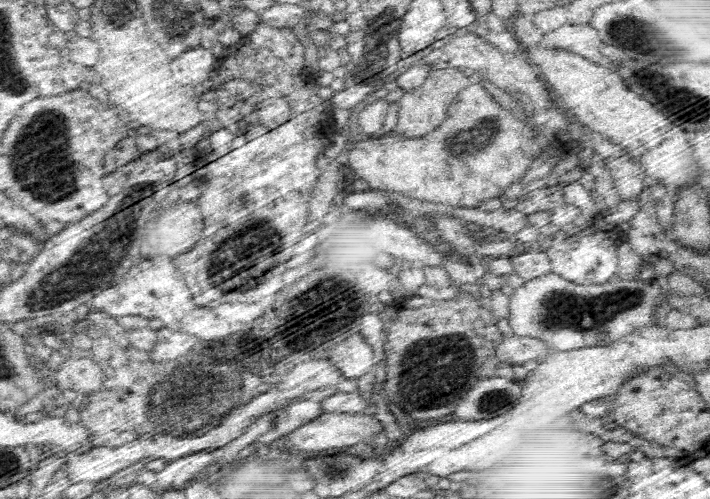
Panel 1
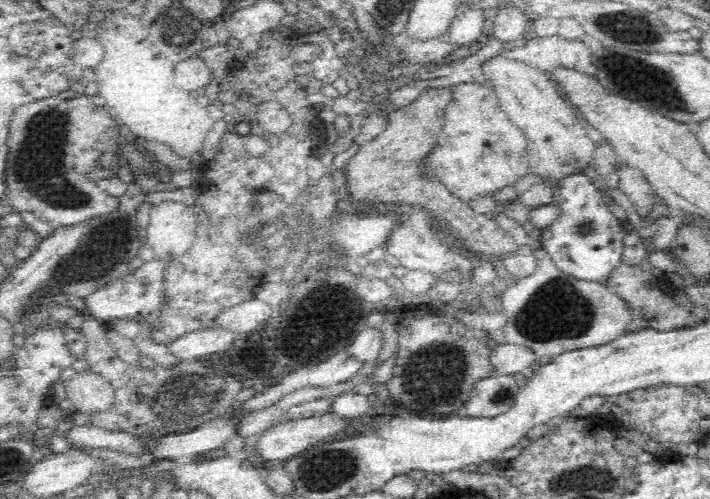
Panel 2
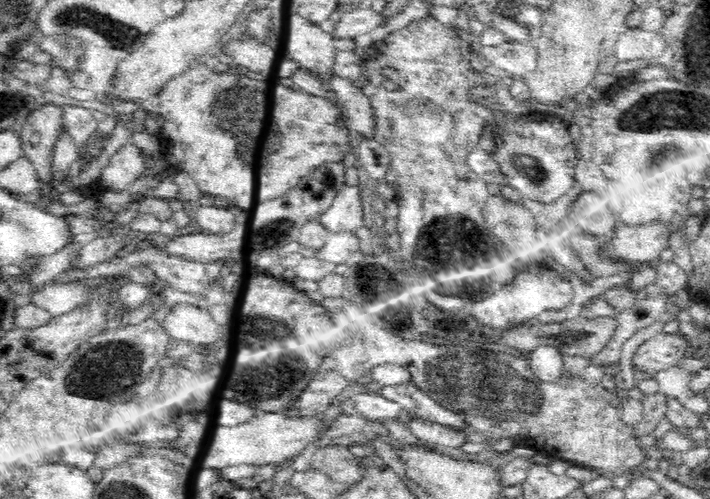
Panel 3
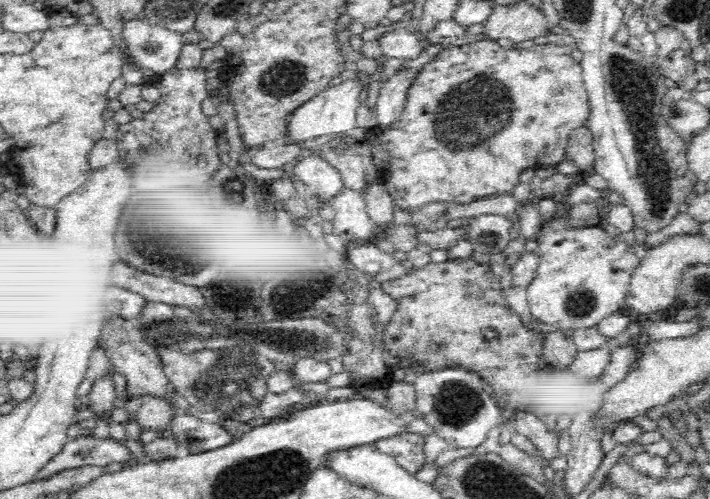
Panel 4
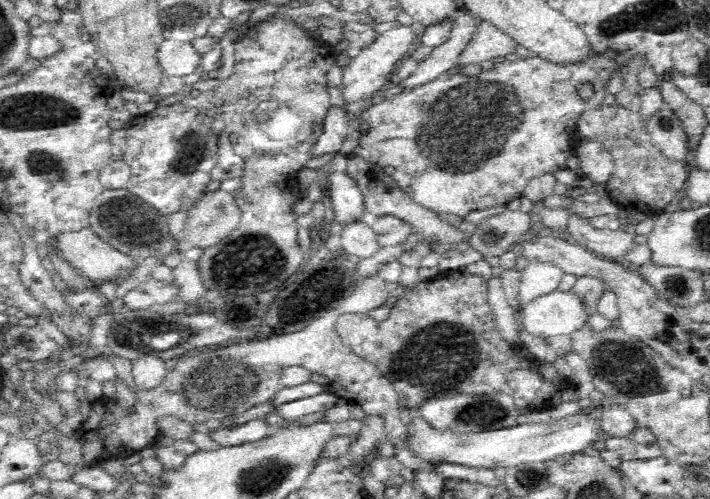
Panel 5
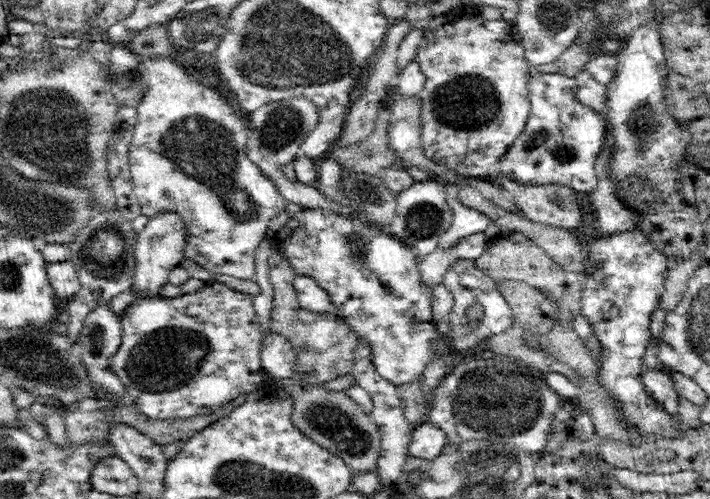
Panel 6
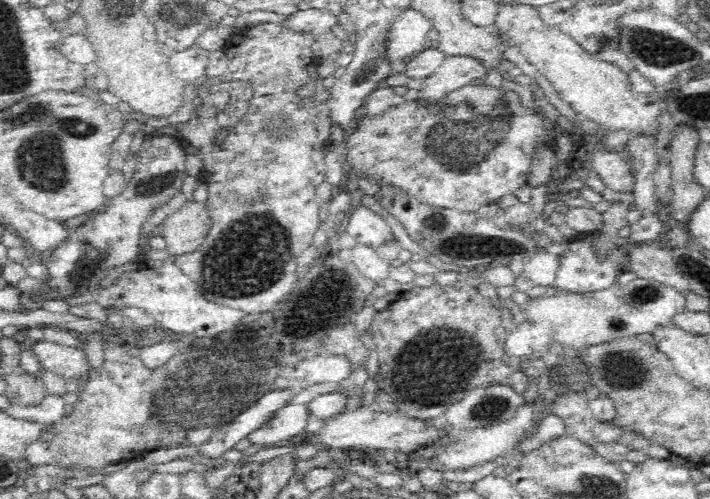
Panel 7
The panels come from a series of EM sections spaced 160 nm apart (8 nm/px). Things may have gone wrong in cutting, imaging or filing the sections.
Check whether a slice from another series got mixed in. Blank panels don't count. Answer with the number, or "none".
6

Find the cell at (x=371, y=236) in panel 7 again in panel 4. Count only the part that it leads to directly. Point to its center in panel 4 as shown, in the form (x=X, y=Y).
(x=327, y=182)

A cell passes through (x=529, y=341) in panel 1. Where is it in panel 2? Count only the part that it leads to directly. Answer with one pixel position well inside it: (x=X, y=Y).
(x=507, y=360)

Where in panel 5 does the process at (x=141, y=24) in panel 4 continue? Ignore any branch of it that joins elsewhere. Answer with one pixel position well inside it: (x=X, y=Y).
(x=178, y=59)

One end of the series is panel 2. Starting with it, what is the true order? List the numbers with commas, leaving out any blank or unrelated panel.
2, 1, 7, 3, 5, 4

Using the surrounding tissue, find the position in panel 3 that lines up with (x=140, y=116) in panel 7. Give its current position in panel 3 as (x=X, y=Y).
(x=564, y=112)

